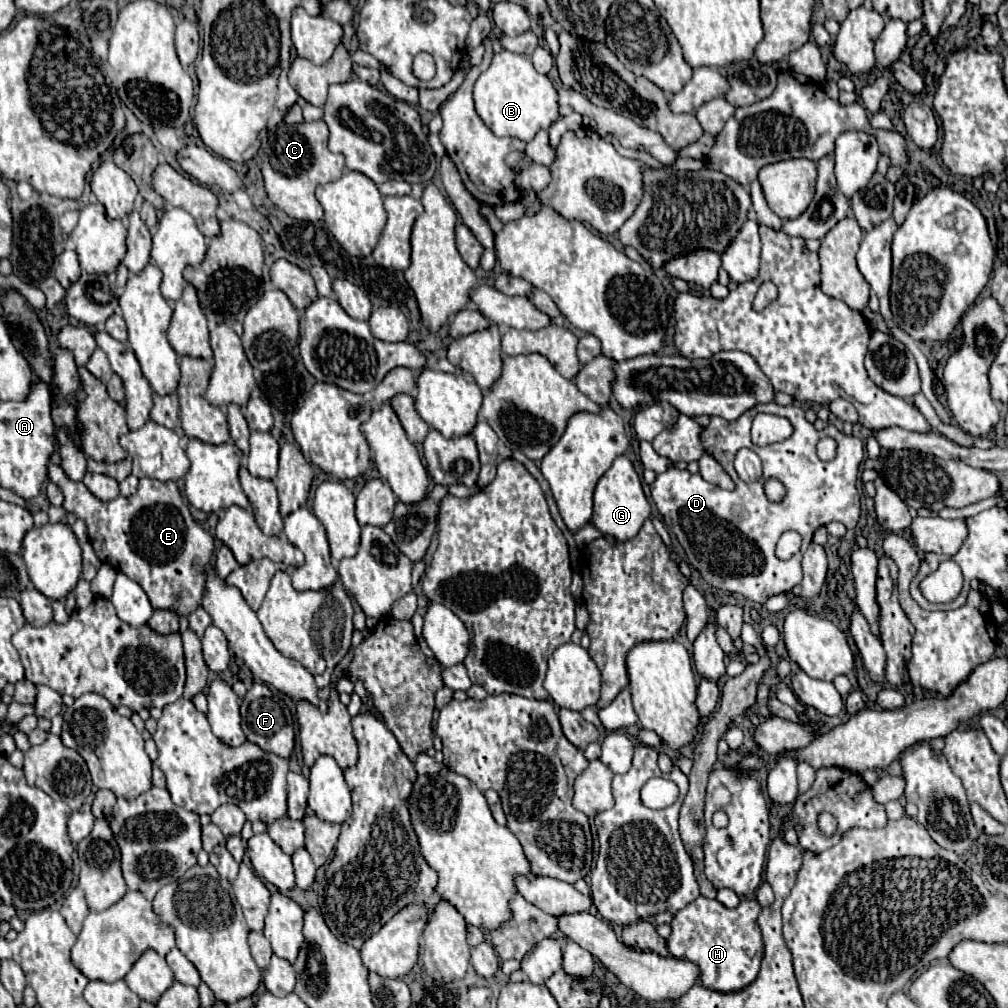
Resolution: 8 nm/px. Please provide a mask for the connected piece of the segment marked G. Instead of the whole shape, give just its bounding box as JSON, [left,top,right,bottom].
[591,456,651,540]

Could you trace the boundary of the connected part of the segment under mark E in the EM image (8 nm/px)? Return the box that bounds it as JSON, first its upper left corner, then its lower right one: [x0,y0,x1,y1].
[59,472,215,616]

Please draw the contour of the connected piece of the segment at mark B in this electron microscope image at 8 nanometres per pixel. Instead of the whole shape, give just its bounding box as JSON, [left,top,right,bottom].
[473,50,559,142]

